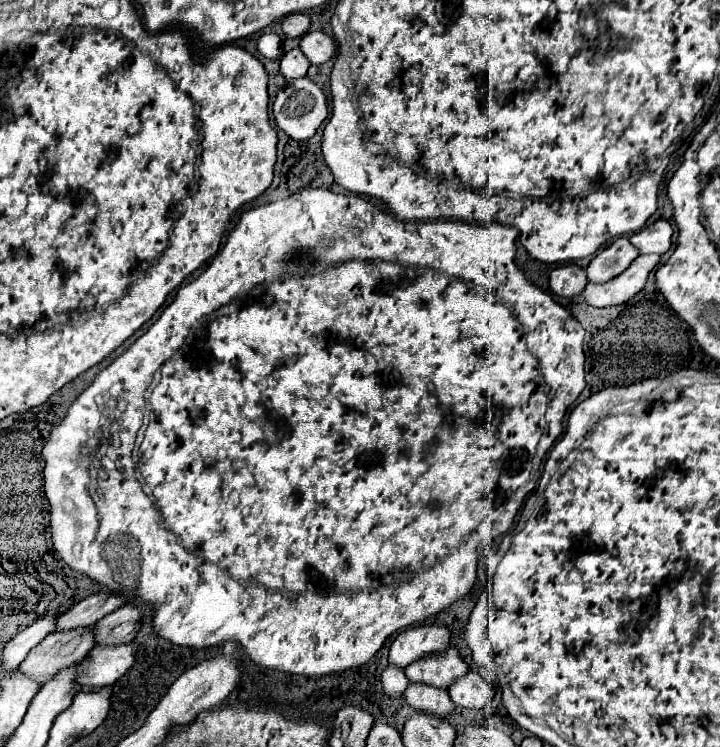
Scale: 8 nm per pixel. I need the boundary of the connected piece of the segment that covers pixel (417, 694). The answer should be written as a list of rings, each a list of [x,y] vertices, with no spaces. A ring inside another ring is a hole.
[[[409,684],[403,696],[407,704],[411,704],[415,710],[423,710],[441,718],[445,718],[455,708],[455,704],[451,704],[449,692],[441,688],[431,688],[431,684]]]

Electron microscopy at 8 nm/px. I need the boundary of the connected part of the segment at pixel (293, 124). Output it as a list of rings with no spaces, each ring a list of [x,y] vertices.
[[[303,76],[303,78],[295,78],[291,82],[287,82],[275,96],[273,102],[273,118],[277,122],[277,126],[293,140],[309,140],[317,128],[323,124],[323,120],[329,116],[329,102],[327,96],[323,92],[323,88],[319,84],[315,84],[311,78]]]

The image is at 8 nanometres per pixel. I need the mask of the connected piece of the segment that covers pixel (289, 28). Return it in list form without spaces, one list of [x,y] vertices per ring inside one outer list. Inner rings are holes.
[[[291,14],[291,16],[285,16],[283,20],[283,32],[289,38],[301,38],[309,30],[309,26],[311,26],[311,20],[305,14]]]

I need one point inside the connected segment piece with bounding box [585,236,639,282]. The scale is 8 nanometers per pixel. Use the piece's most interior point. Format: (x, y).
(611, 261)

